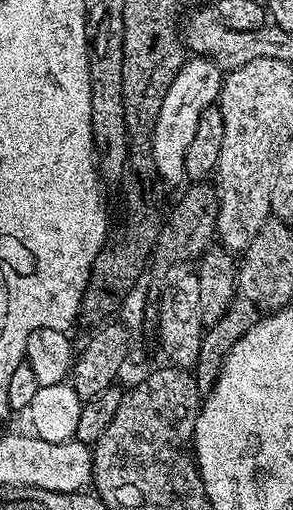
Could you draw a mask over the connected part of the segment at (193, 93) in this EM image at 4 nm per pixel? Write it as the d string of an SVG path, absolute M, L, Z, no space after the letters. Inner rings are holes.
M191 57L184 62L182 69L173 77L165 98L161 101L161 113L157 113L155 134L151 136L153 167L167 179L175 179L184 174L183 162L193 137L197 133L197 121L201 113L219 98L219 88L223 86L224 72L206 57Z

